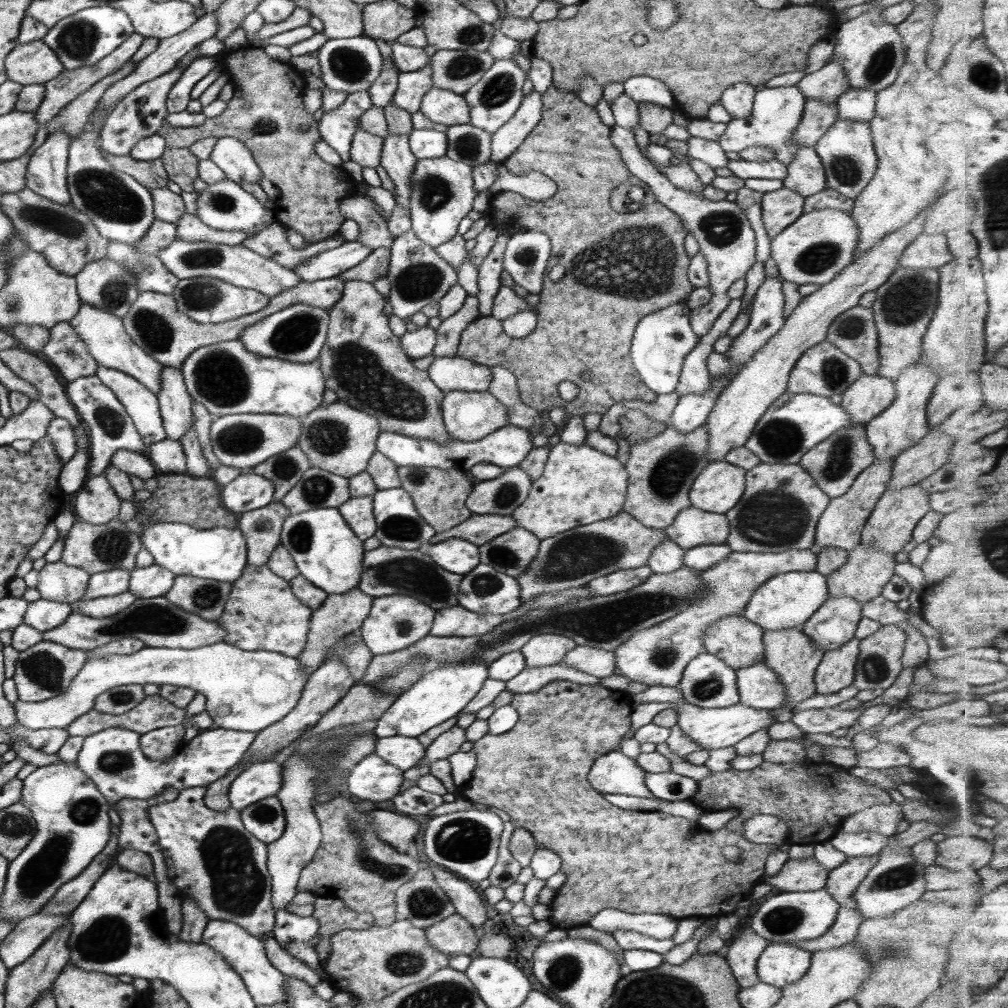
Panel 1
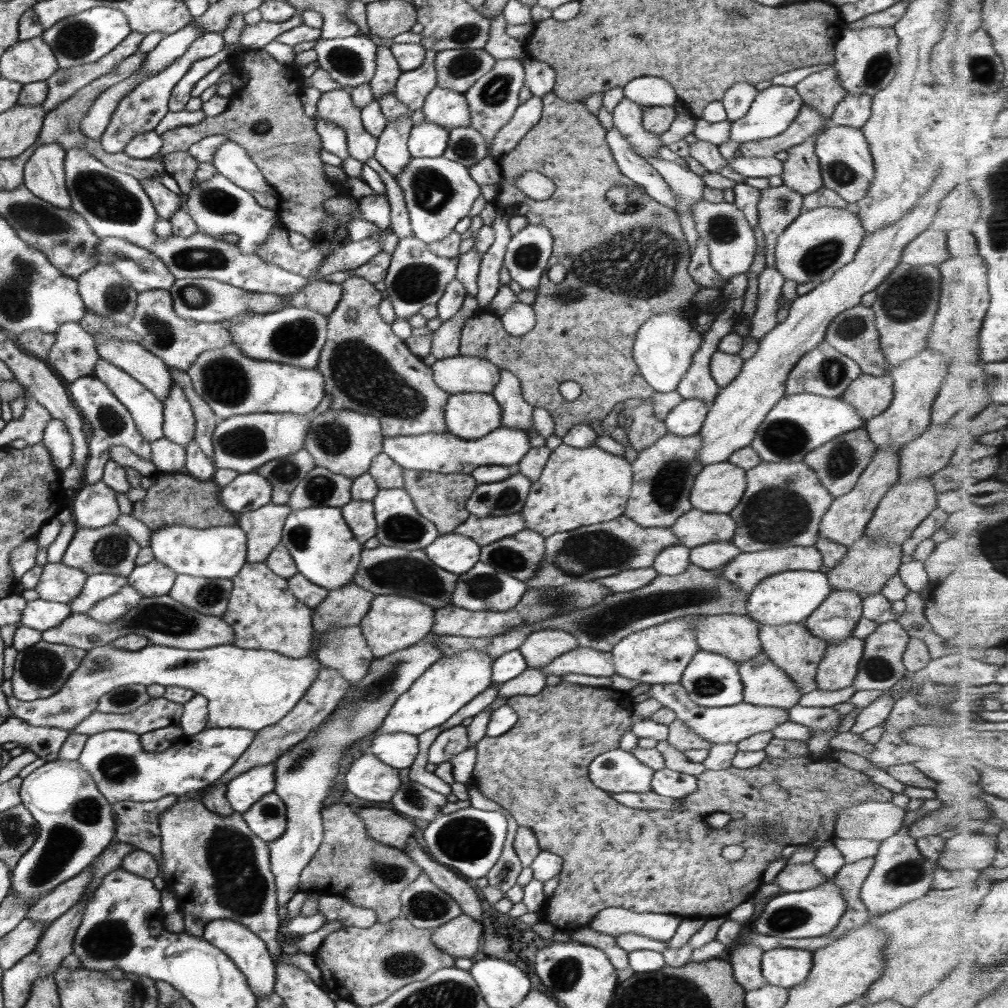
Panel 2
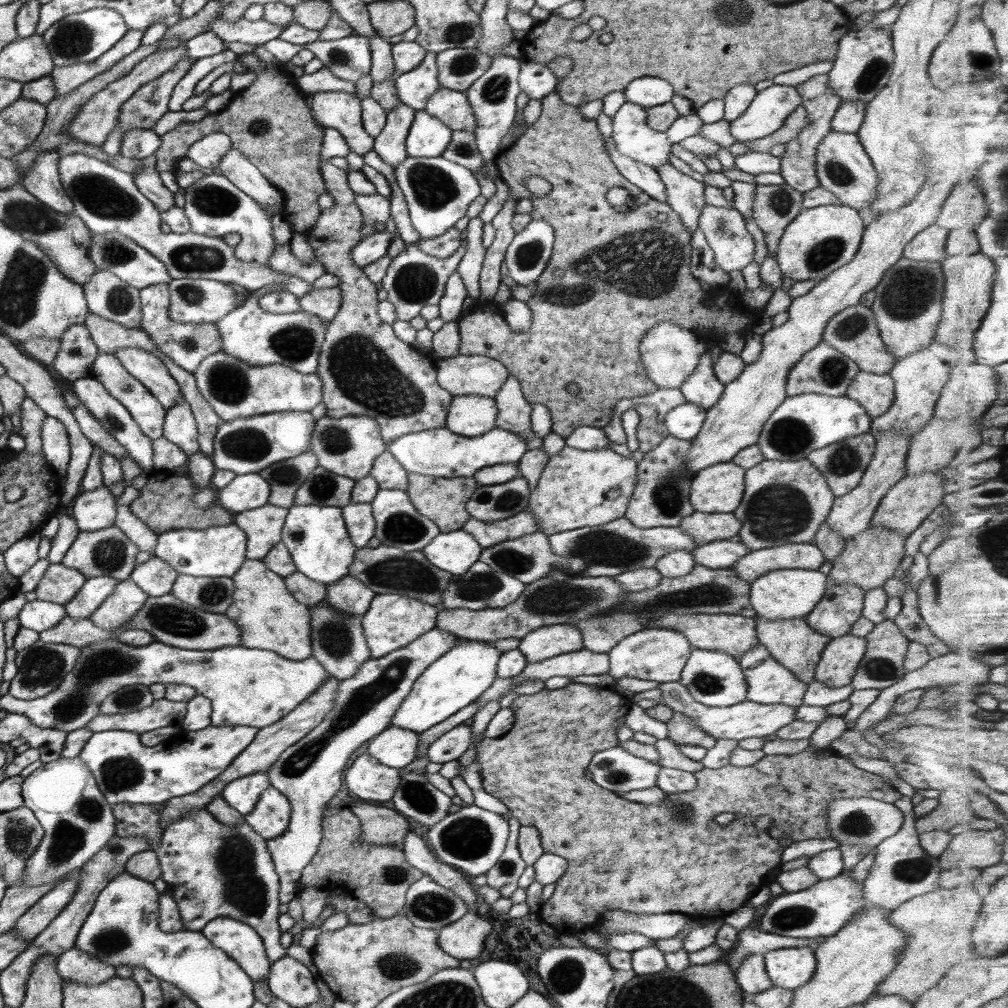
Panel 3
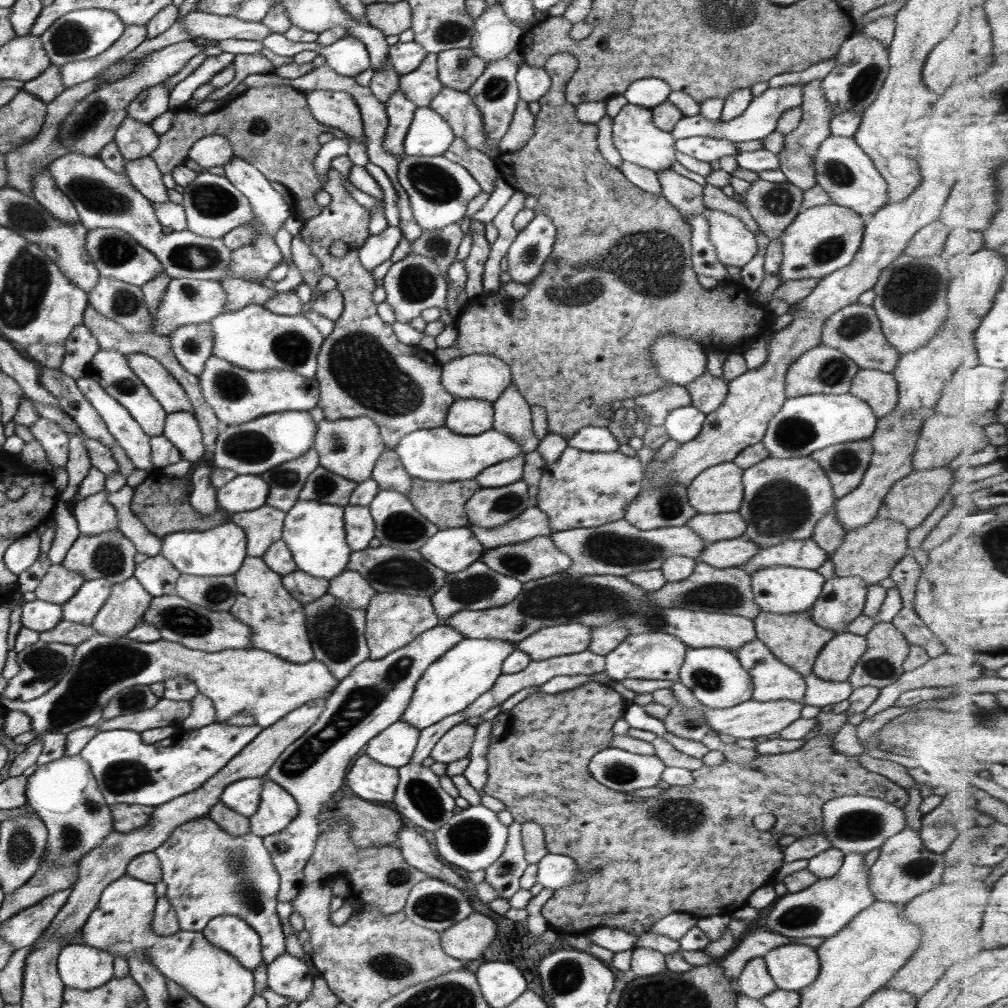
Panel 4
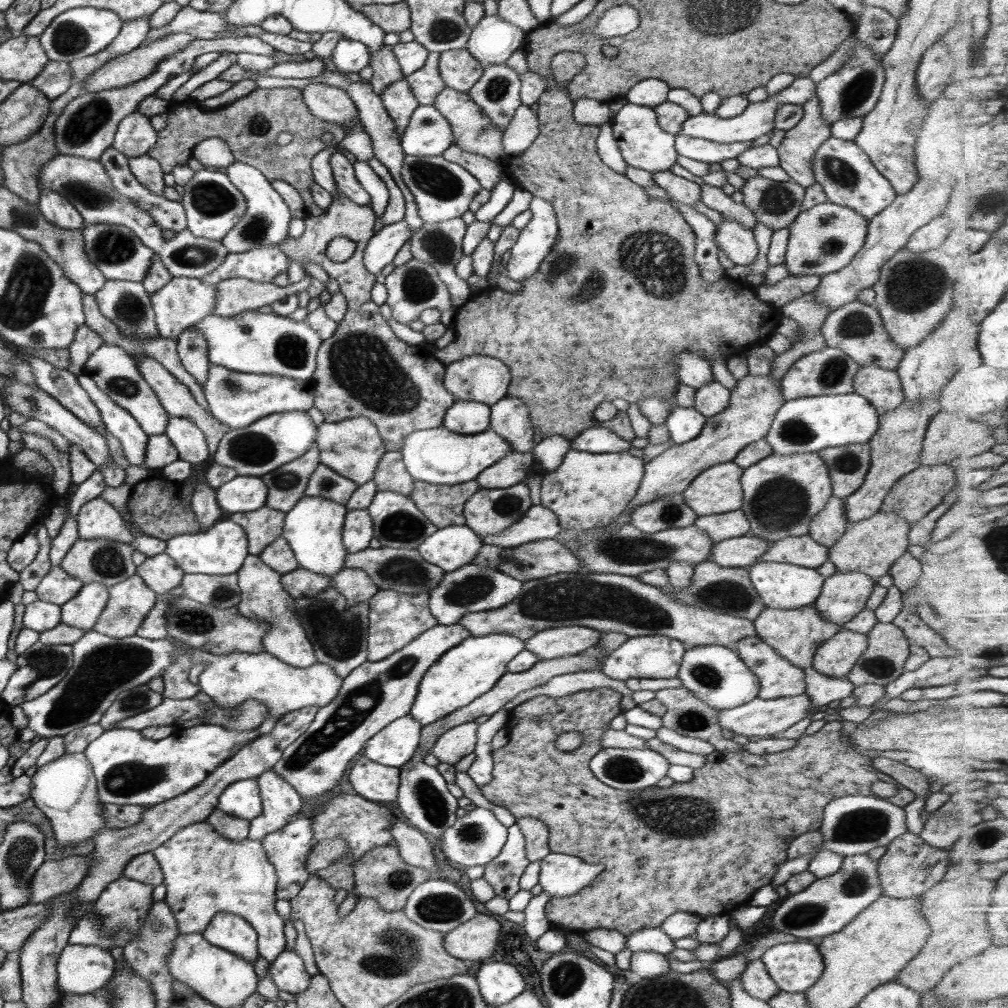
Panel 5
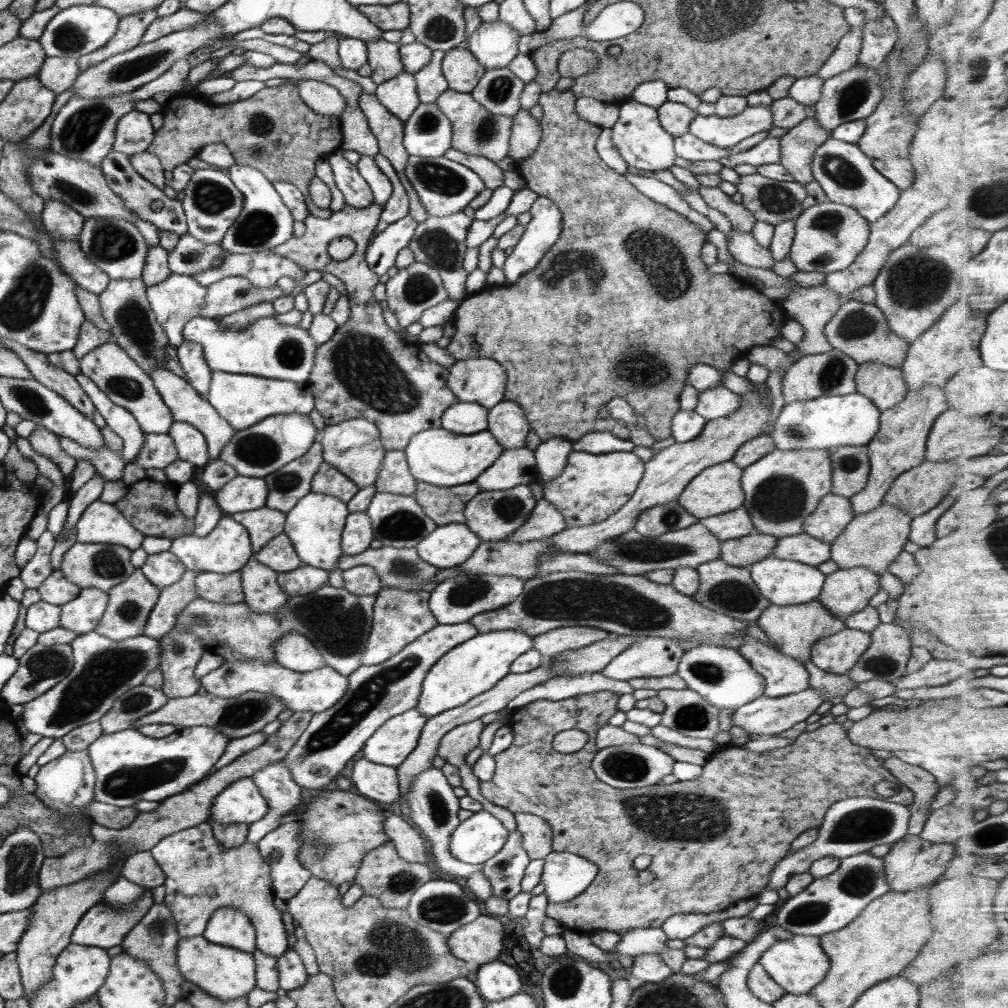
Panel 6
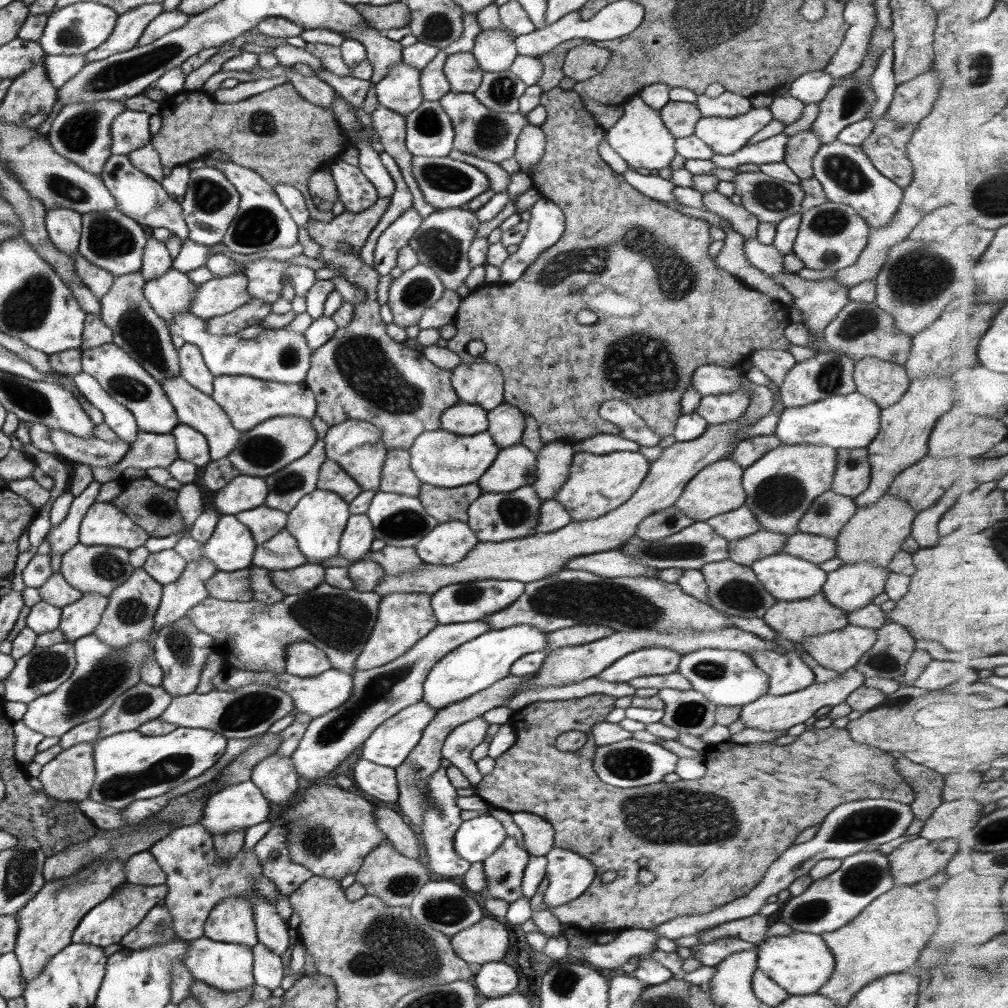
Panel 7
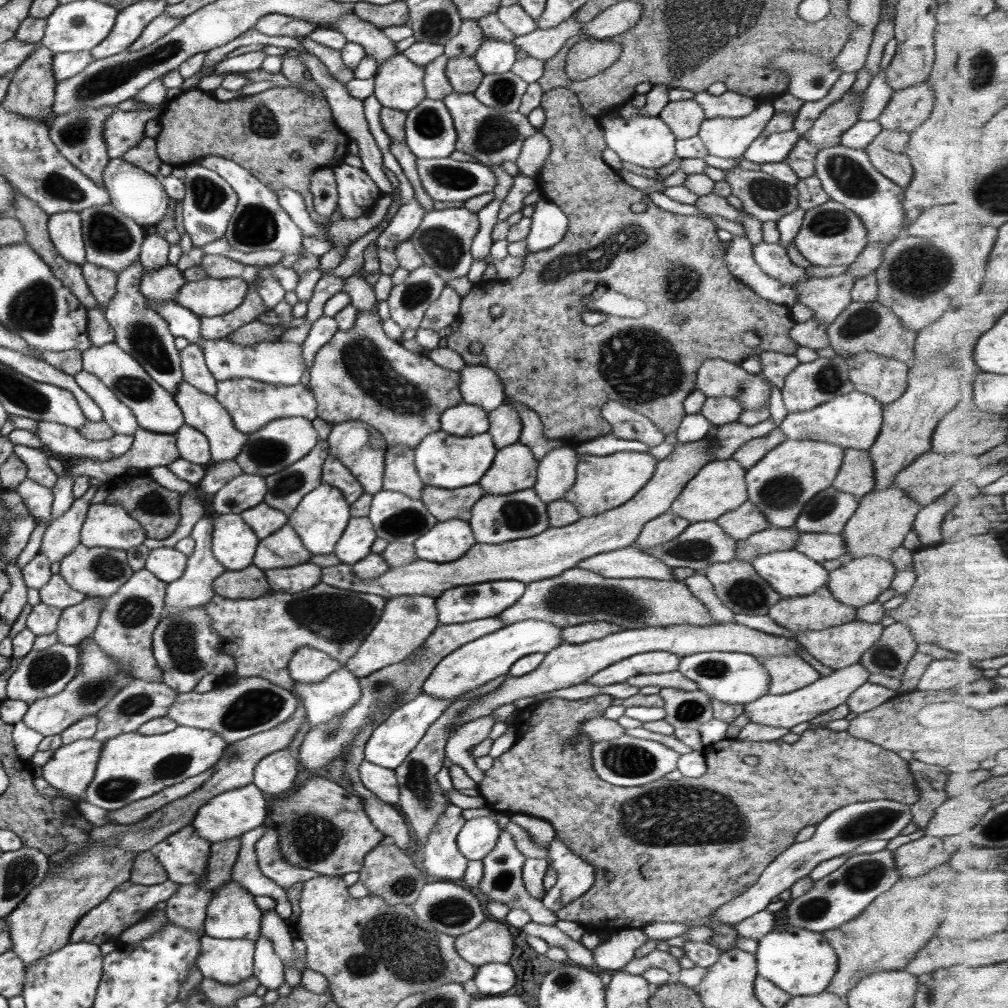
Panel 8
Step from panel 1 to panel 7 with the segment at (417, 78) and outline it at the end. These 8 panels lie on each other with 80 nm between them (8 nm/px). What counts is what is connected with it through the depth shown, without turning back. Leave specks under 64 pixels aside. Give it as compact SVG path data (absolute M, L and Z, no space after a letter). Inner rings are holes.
M440 49L438 56L432 59L420 73L420 86L424 100L439 101L451 91L450 83L443 71L447 54Z

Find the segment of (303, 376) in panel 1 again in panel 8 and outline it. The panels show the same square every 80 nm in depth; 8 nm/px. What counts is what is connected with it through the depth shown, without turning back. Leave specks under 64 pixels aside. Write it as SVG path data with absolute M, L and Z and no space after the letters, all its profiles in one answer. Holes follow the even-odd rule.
M231 378L218 381L218 394L215 398L232 417L234 426L245 434L256 432L274 419L302 417L314 420L317 417L317 402L308 388L302 384L278 386L249 378Z

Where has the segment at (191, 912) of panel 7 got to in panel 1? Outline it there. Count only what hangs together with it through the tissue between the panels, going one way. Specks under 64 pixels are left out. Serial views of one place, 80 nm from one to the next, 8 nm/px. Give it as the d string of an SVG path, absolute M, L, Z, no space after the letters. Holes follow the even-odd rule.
M206 787L186 788L179 792L177 800L148 808L148 817L154 825L159 845L165 855L167 876L174 883L182 898L191 898L197 907L212 920L226 920L241 926L260 940L272 935L275 912L271 901L271 877L267 866L267 844L254 838L244 828L238 810L228 808L216 812L206 808L203 797Z

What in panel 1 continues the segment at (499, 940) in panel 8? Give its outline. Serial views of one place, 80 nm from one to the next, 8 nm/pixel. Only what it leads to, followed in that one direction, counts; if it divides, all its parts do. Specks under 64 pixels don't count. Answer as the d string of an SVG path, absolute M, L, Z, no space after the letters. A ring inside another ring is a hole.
M456 913L425 928L425 935L434 948L448 956L472 954L480 938L479 930Z

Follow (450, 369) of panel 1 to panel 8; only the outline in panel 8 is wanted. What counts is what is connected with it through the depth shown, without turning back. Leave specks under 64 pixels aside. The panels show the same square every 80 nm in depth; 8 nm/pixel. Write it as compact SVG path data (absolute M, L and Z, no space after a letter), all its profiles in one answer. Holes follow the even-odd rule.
M466 365L459 370L459 375L462 402L482 407L487 413L506 402L503 385L491 368Z

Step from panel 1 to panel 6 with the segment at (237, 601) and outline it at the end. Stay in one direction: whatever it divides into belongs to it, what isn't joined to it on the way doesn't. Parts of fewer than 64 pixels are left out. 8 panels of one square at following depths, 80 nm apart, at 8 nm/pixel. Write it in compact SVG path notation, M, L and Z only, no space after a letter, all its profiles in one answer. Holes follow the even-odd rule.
M254 555L240 571L247 607L262 614L279 614L290 596L280 588L278 573L260 564ZM294 631L276 639L273 649L275 662L294 672L310 672L326 665L321 652L306 635Z

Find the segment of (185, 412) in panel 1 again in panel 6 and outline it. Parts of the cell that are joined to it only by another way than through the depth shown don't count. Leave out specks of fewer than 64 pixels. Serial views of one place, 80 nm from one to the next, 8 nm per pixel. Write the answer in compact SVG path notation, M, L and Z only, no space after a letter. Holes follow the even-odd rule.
M174 421L167 432L174 441L180 460L191 462L195 466L206 466L210 460L205 436L191 424Z

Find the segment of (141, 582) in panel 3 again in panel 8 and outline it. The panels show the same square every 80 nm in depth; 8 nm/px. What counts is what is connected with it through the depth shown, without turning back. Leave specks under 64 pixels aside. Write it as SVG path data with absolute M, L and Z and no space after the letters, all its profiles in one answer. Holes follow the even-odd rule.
M155 548L149 551L144 568L149 570L158 580L172 582L178 580L185 571L187 558L182 552L172 548Z

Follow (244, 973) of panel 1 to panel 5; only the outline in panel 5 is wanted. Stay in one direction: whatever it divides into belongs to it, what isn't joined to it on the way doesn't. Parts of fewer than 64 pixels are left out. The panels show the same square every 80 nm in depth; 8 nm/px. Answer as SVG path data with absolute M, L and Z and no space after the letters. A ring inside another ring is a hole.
M217 912L201 935L210 944L241 956L248 962L253 963L259 957L257 932L237 914Z

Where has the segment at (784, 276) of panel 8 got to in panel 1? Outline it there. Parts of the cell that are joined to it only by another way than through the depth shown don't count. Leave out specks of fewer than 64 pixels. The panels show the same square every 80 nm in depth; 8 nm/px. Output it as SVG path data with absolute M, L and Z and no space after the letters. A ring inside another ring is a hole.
M614 124L611 126L611 139L623 156L629 171L644 181L656 195L657 202L675 212L687 232L694 235L699 244L699 252L704 254L704 259L708 262L710 272L708 289L712 293L712 299L700 308L691 310L689 314L689 322L694 334L699 337L704 336L708 334L718 316L723 314L729 305L731 299L727 293L730 286L737 280L744 279L746 272L750 271L750 268L756 263L754 229L751 227L746 213L734 201L710 200L703 193L693 193L674 186L654 163L640 153L632 131Z

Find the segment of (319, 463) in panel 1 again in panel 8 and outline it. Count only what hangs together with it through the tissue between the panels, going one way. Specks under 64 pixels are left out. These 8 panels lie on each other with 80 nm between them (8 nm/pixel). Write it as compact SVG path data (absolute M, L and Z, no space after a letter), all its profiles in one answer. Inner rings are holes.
M351 420L333 425L327 438L329 454L337 456L346 468L356 477L365 493L374 495L383 489L385 471L385 452L388 444L381 432L362 421Z

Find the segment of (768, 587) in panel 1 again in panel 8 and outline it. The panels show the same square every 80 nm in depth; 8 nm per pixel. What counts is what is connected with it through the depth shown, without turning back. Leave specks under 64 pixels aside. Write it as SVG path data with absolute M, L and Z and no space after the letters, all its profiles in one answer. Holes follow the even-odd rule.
M794 549L759 554L753 557L751 565L782 598L812 594L827 584L829 577L829 572L822 567L821 563Z

